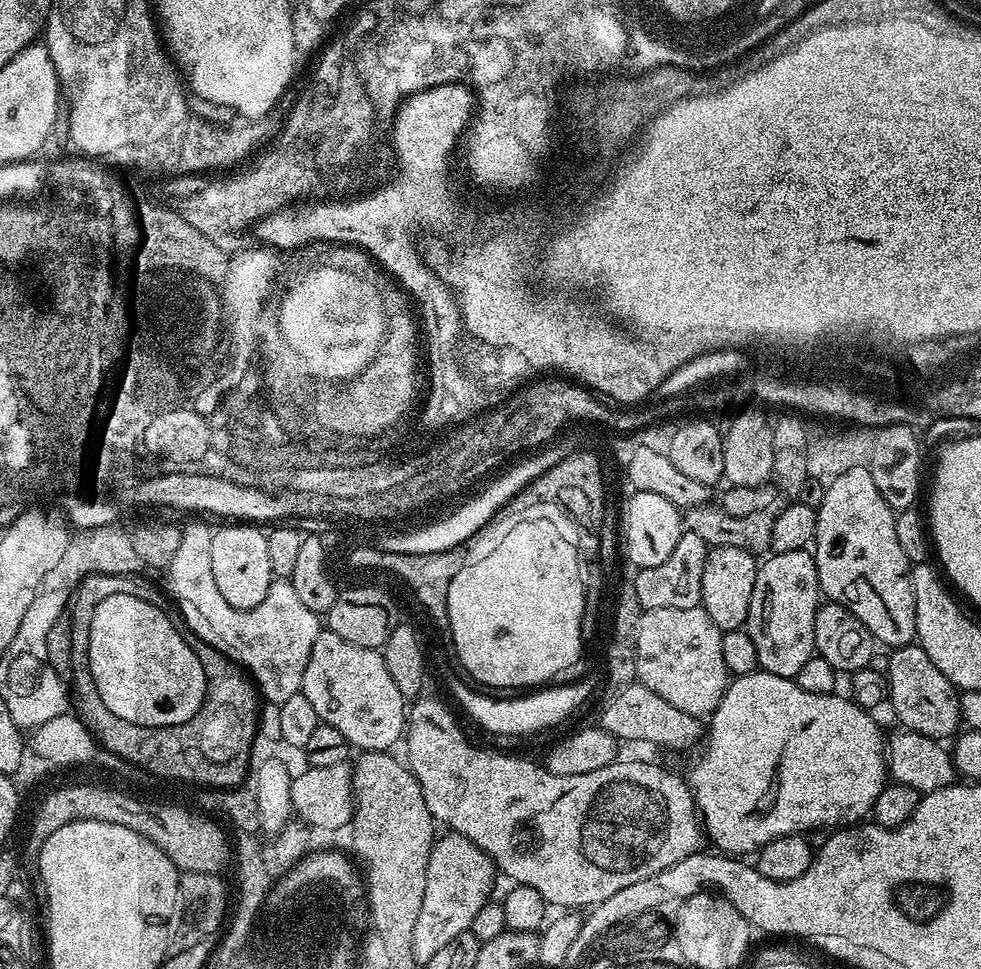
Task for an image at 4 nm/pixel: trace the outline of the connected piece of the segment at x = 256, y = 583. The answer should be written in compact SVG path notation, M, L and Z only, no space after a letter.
M228 522L225 528L216 528L210 542L210 566L214 570L214 582L222 593L222 598L230 602L238 610L245 612L270 590L273 582L272 567L270 566L270 546L267 535L259 527L248 522Z

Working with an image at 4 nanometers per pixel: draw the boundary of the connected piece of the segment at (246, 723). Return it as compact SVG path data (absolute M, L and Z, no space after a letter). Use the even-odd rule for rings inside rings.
M179 612L172 616L172 624L184 642L196 650L200 660L204 662L204 671L210 680L208 687L208 704L198 718L198 734L202 750L208 758L222 764L226 768L226 780L236 780L238 776L247 777L249 773L250 756L253 753L253 741L258 733L260 721L260 698L258 690L247 671L241 670L236 661L221 654L216 648L203 641L192 644L198 636L190 630L184 616ZM192 635L192 640L188 636Z

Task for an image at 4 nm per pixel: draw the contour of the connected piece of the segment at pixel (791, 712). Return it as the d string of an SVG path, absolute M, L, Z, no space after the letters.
M759 670L735 677L729 683L722 702L712 711L706 724L706 739L703 741L704 753L700 761L692 768L692 773L687 773L686 779L692 789L692 797L696 799L696 806L702 821L702 827L709 841L717 844L715 847L721 853L733 858L744 858L749 854L760 851L766 842L774 842L779 836L795 836L805 834L816 827L835 829L837 826L852 826L863 821L869 815L878 798L878 794L886 786L888 765L886 763L886 736L880 733L876 720L871 711L857 706L847 695L841 694L810 694L810 690L802 690L796 685L795 679L787 680L778 674L761 672Z

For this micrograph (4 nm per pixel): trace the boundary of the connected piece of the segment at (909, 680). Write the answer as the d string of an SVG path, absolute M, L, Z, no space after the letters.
M919 643L893 648L890 655L886 667L888 700L897 718L904 723L901 725L909 732L929 736L932 740L944 742L947 736L955 737L962 728L958 689L949 682L946 674L942 674L942 670L938 670L938 666L934 666L934 662L930 662L930 654L926 654Z

